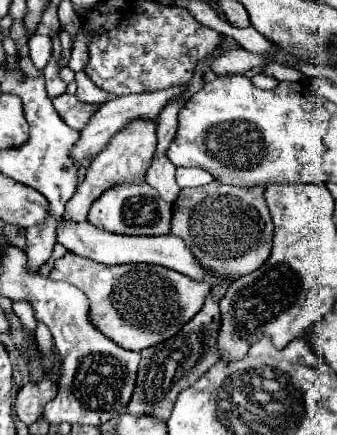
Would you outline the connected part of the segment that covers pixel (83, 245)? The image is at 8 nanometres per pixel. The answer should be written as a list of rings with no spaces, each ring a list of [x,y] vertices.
[[[64,218],[64,246],[66,250],[90,258],[94,262],[102,262],[102,264],[128,264],[128,262],[146,262],[146,264],[160,264],[166,266],[170,270],[176,270],[180,274],[186,274],[194,280],[204,280],[204,282],[216,282],[216,278],[212,278],[212,274],[204,274],[204,270],[200,270],[200,264],[192,258],[192,252],[188,250],[188,246],[184,246],[182,238],[176,238],[172,234],[166,236],[126,236],[126,234],[112,234],[108,230],[96,228],[94,224],[90,224],[88,220],[82,222],[68,222]]]

